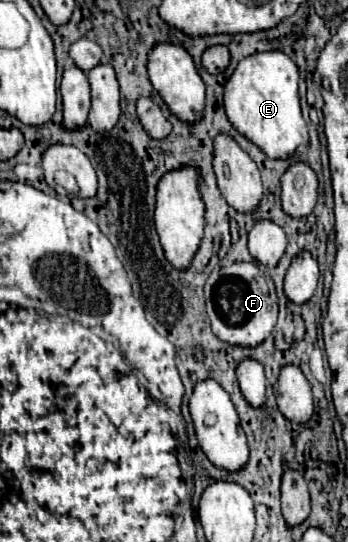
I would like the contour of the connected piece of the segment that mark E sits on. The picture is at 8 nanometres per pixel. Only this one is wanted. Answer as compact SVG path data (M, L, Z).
M259 52L241 60L225 82L223 106L229 122L239 134L257 144L269 158L291 158L299 146L309 144L307 124L299 106L299 70L295 62L279 52Z

